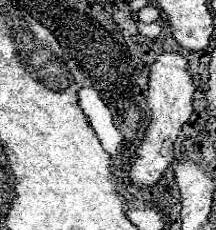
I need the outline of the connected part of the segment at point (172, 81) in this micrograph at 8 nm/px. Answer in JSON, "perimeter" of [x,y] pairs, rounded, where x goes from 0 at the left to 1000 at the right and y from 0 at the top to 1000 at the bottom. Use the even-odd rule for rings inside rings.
{"perimeter":[[[787,230],[787,283],[769,283],[750,300],[750,352],[694,361],[694,335],[685,335],[676,448],[704,483],[704,526],[694,526],[694,561],[685,561],[676,604],[639,639],[639,683],[630,683],[630,709],[611,717],[611,743],[602,743],[602,778],[620,804],[648,804],[648,813],[713,804],[801,700],[806,613],[833,578],[833,552],[889,500],[898,396],[907,396],[907,378],[898,378],[889,326],[870,317],[870,257],[833,230]]]}

